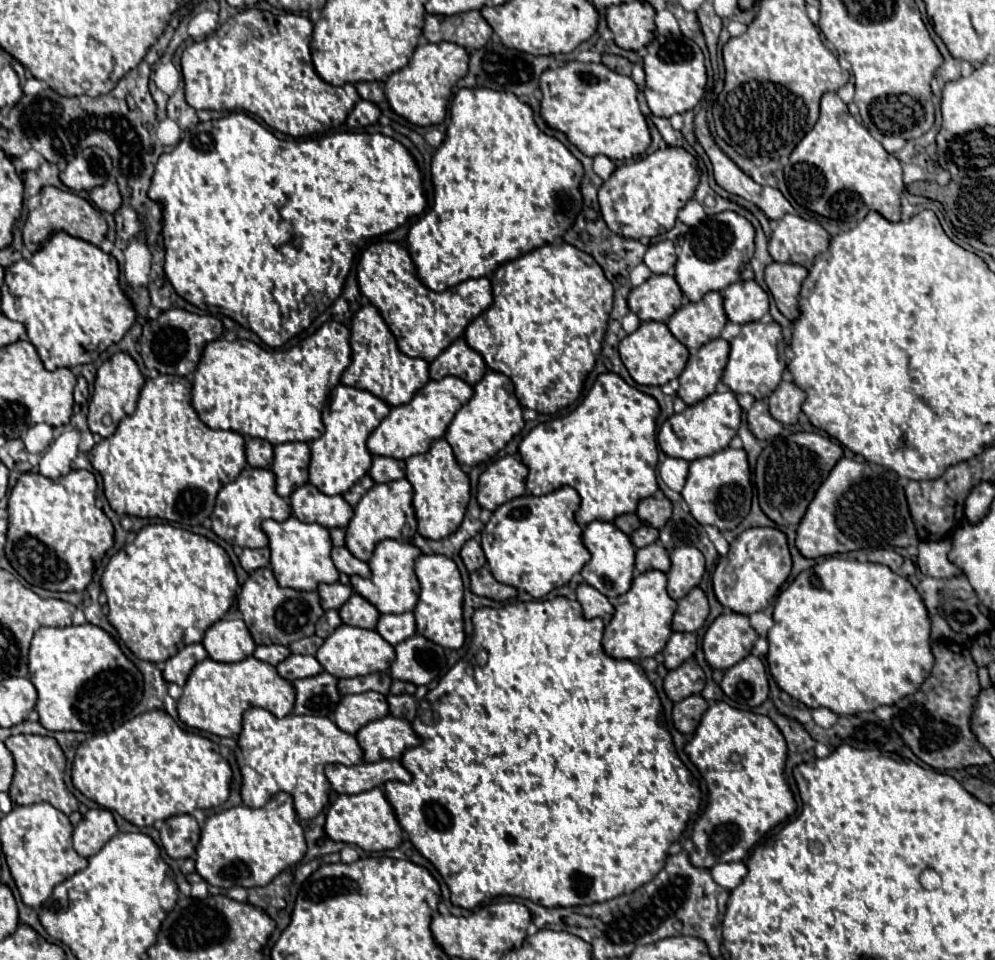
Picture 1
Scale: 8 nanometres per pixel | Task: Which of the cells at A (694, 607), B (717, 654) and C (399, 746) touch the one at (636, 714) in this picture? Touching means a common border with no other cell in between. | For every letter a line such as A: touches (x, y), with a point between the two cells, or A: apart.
A: apart
B: apart
C: touches (415, 746)

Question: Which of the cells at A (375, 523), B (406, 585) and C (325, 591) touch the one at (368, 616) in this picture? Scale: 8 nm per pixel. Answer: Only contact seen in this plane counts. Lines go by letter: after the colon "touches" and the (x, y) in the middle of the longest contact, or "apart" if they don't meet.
A: apart
B: touches (369, 601)
C: touches (347, 600)

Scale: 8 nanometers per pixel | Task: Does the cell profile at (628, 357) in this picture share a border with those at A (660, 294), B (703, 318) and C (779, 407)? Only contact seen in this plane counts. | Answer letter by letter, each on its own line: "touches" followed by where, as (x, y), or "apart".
A: touches (654, 320)
B: touches (676, 337)
C: apart

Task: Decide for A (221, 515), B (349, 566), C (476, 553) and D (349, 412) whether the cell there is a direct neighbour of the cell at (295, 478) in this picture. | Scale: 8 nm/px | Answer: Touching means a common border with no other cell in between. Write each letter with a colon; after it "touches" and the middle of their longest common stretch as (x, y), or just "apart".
A: touches (275, 486)
B: apart
C: apart
D: touches (309, 462)

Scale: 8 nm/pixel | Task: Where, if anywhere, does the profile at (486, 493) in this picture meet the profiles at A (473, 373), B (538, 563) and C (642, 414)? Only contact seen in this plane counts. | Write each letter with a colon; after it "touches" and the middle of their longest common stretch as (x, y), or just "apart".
A: apart
B: touches (508, 500)
C: touches (527, 474)

